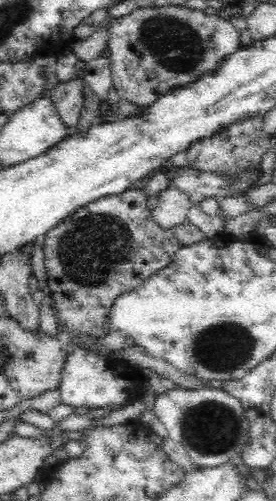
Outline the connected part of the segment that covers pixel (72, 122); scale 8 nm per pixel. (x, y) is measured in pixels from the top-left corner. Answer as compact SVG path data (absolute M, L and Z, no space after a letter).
M76 80L59 82L51 89L51 102L55 114L65 128L73 131L77 128L83 109L83 85L85 81Z

